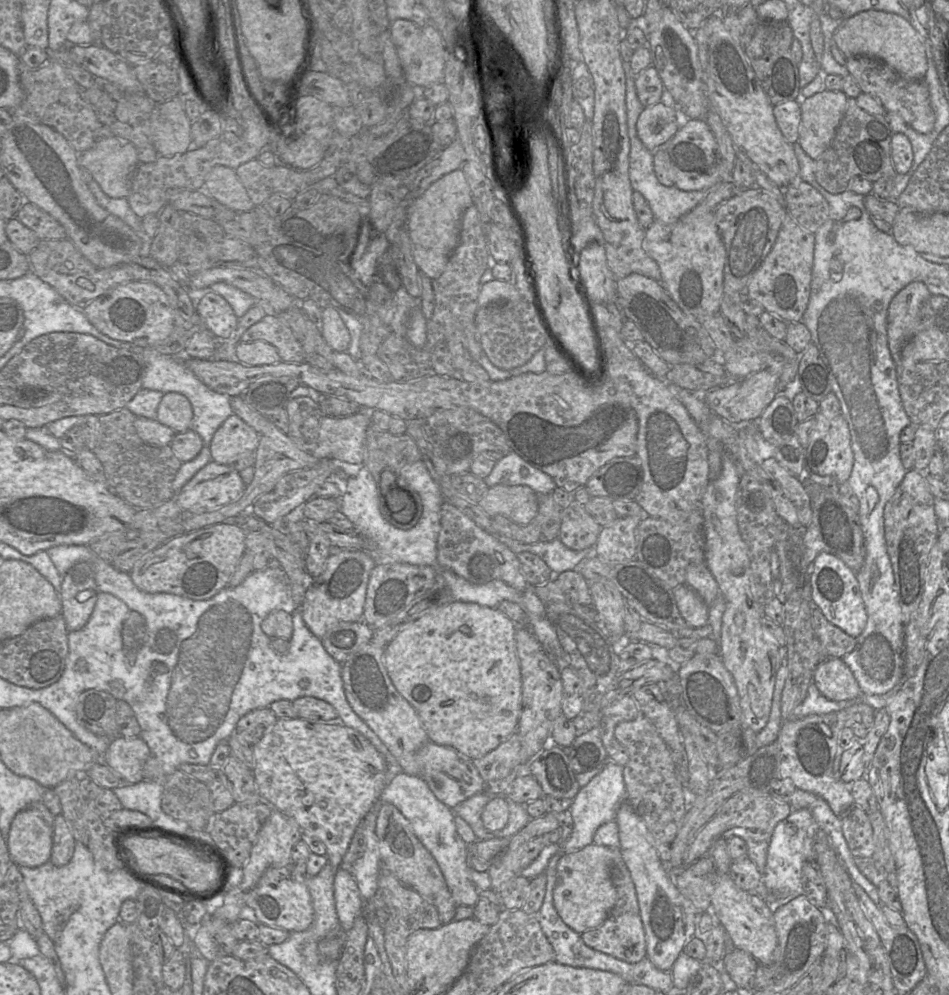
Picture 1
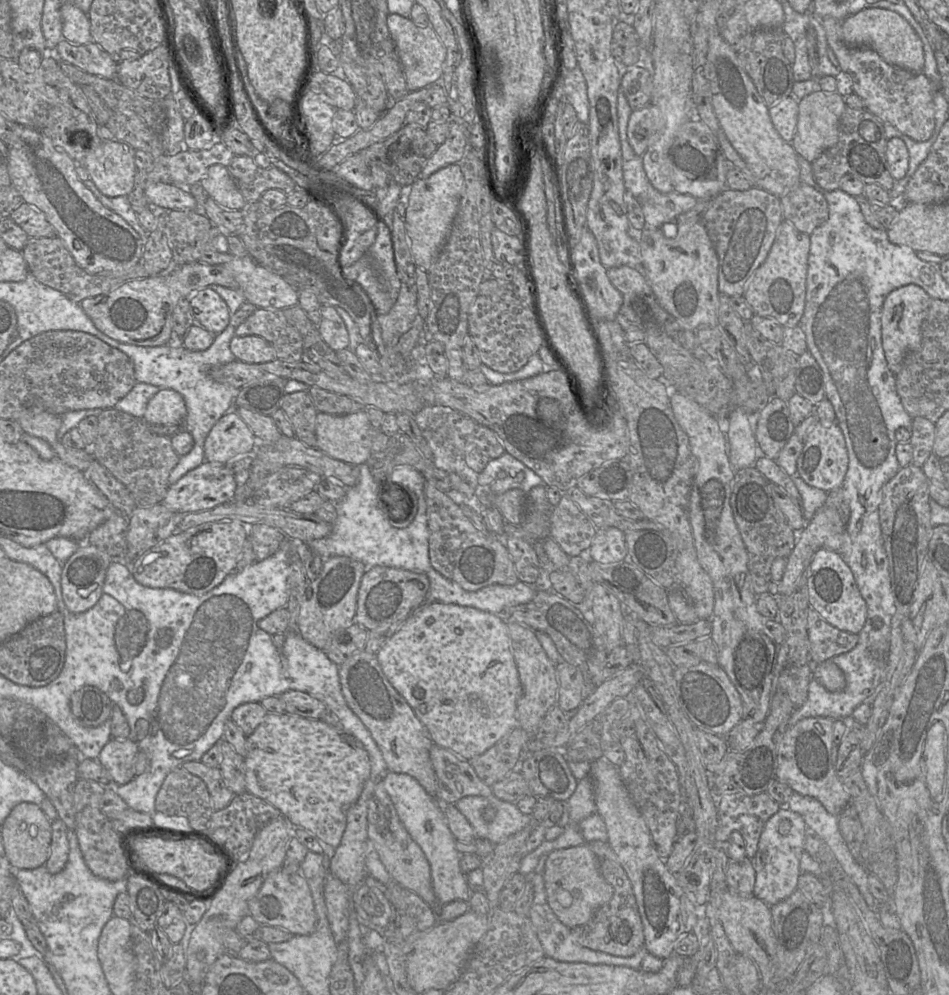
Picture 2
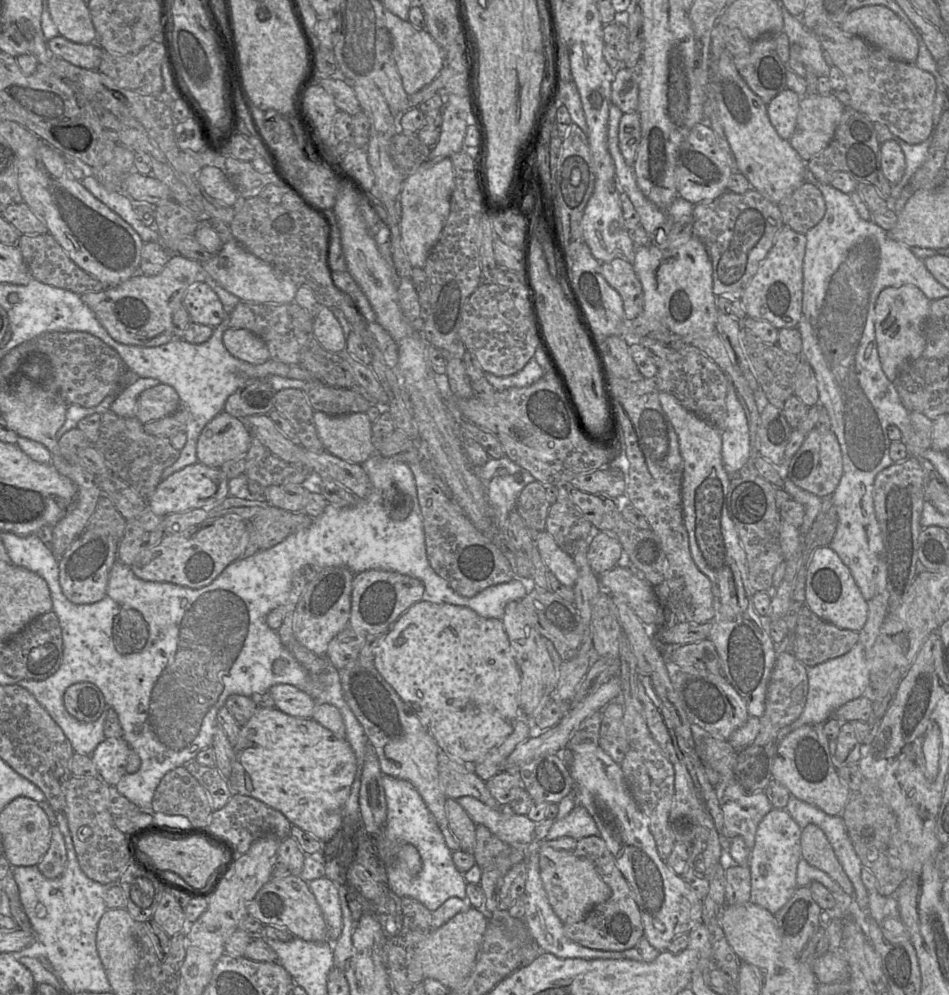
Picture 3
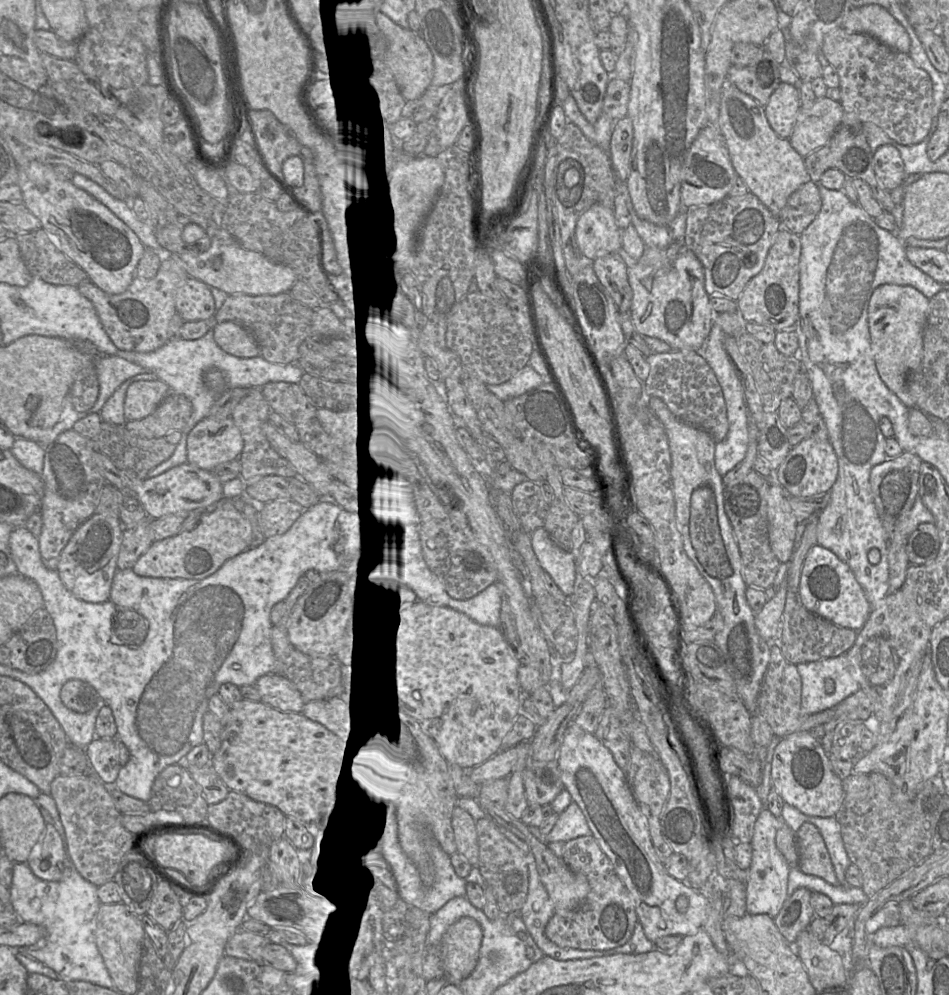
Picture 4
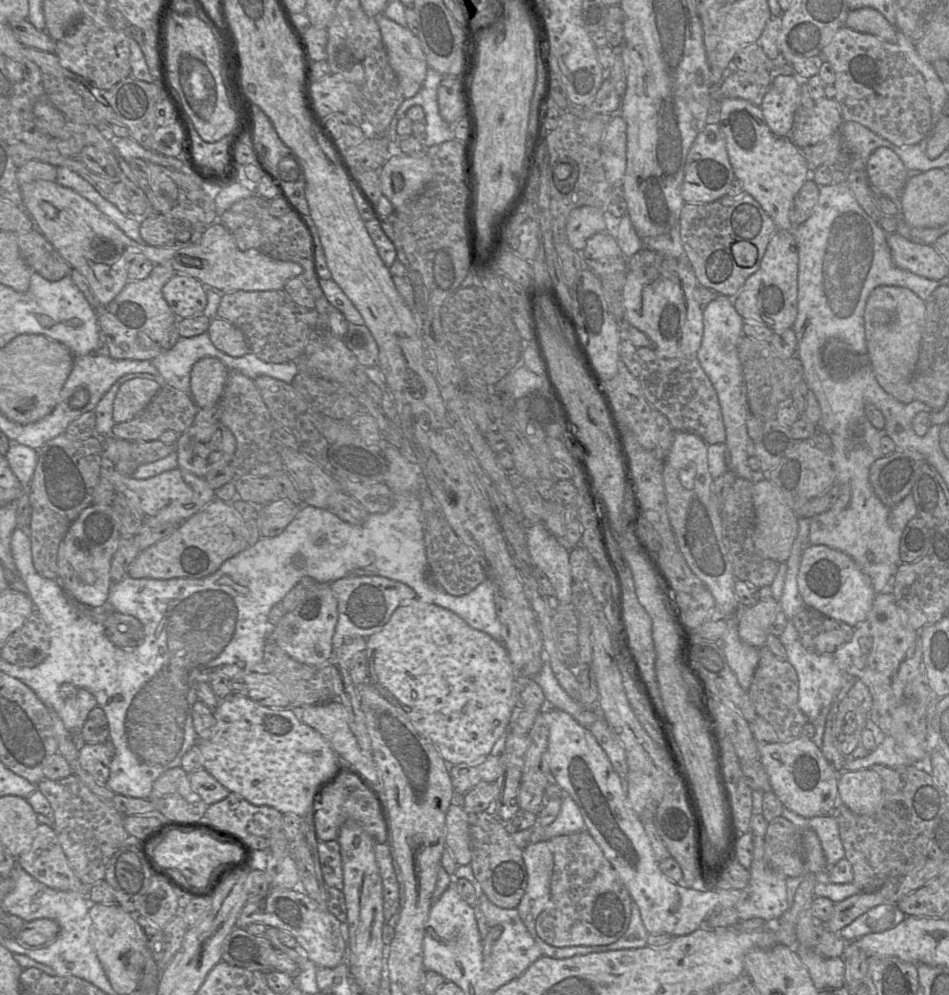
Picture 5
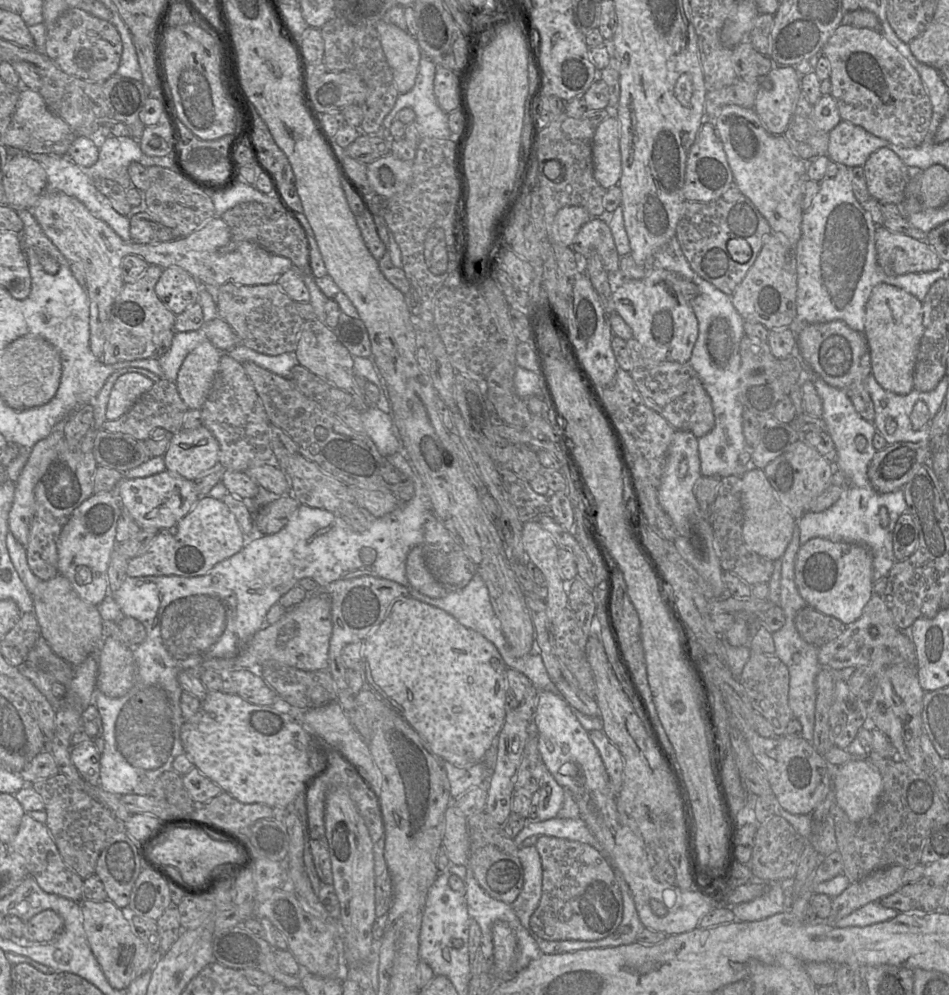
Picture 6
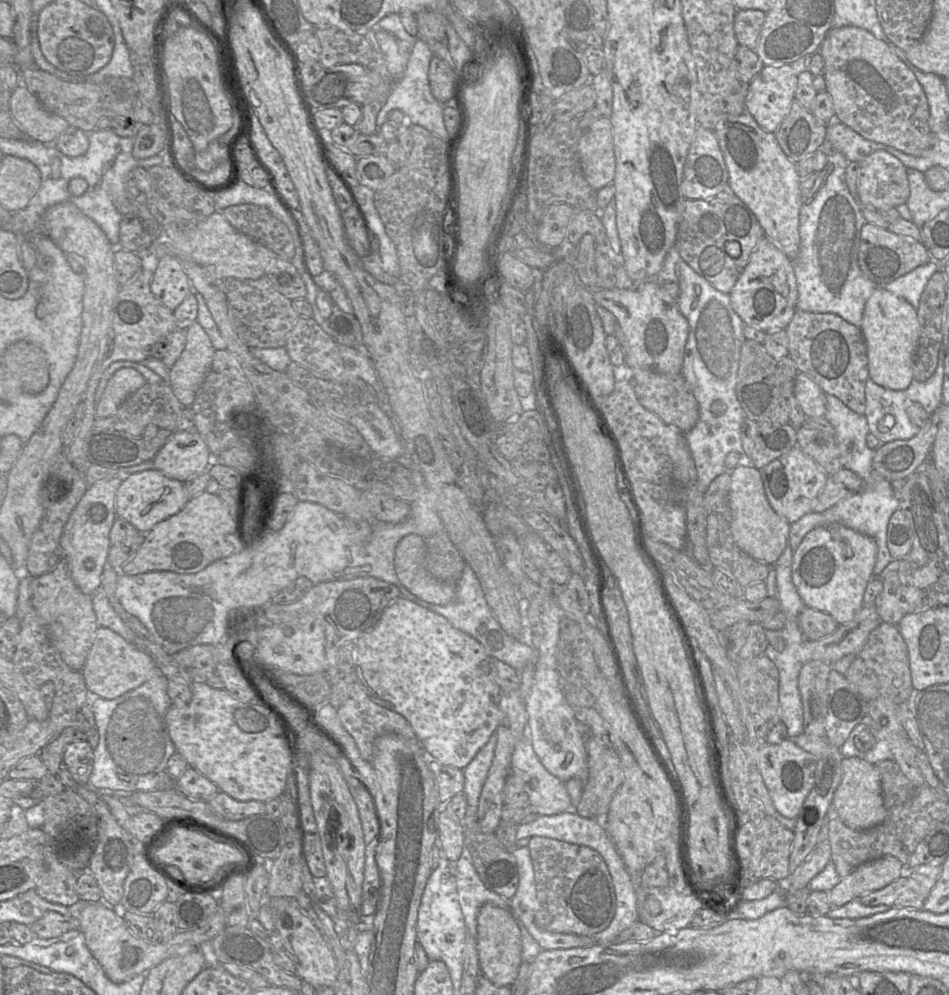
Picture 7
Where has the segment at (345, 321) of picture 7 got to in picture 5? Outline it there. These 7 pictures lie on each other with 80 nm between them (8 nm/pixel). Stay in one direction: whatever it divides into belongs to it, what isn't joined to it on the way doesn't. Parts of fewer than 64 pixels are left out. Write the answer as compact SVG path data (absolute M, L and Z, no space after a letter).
M348 323L348 330L342 340L356 356L359 364L377 367L379 348L372 333L365 324Z

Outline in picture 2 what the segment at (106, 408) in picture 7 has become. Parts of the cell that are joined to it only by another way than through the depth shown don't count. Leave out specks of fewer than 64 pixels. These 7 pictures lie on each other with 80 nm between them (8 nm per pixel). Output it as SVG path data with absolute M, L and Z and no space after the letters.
M160 389L148 402L143 419L151 425L182 425L187 414L183 396L172 389Z

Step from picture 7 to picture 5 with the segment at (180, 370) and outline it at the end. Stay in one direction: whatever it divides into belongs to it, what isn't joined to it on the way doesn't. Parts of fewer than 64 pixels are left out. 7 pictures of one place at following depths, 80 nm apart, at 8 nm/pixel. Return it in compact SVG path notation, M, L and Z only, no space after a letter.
M204 357L192 367L190 396L198 409L218 404L227 381L229 370L218 359Z

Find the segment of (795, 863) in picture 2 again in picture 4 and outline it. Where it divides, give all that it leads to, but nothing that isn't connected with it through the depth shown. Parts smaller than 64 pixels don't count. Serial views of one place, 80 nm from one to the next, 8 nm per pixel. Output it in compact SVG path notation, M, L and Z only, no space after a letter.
M767 808L762 809L754 823L750 842L752 861L747 869L746 882L746 913L748 914L767 914L775 918L788 897L788 878L791 867L775 844L776 832L783 823L781 818L775 817Z

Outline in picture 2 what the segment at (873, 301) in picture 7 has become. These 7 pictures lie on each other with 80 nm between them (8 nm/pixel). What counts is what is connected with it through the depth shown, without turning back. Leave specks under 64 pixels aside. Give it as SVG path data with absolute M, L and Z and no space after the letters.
M908 284L891 291L885 298L882 316L882 346L889 369L896 375L906 355L921 346L922 324L930 304L930 296L915 284Z

